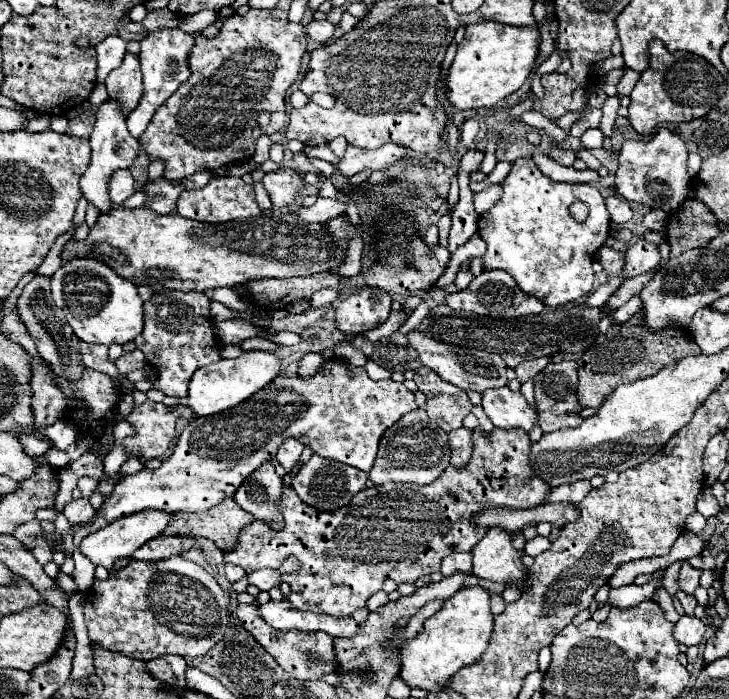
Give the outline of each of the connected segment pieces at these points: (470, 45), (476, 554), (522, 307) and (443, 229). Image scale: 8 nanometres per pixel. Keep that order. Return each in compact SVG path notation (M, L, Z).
M499 22L469 24L447 74L445 98L459 110L495 106L499 100L519 90L527 80L537 58L539 42L541 34L537 28L511 28Z
M487 528L471 554L475 576L493 582L517 582L521 592L527 588L527 568L521 564L521 556L513 548L509 532L503 528Z
M485 270L471 280L465 290L449 294L445 304L453 310L469 310L479 316L495 316L495 318L519 318L539 314L543 310L543 302L531 294L525 294L511 274L505 270Z
M449 214L441 216L437 226L439 226L439 244L447 246L447 236L449 236L449 228L451 228L451 216Z

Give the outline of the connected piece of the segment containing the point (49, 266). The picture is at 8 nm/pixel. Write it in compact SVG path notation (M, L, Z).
M67 234L67 236L59 236L59 240L55 242L55 248L51 248L51 252L47 254L47 260L41 268L37 268L37 274L43 274L43 276L53 276L59 268L61 268L61 248L63 244L71 238L73 234Z

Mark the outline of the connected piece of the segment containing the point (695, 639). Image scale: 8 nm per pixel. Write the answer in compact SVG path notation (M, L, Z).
M681 616L673 628L675 640L685 646L699 644L703 640L703 634L705 634L705 624L697 616Z

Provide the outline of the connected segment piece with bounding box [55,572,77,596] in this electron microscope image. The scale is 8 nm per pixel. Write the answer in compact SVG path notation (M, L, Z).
M59 572L57 574L57 584L63 588L63 590L67 590L69 592L69 596L73 596L73 594L77 594L77 584L73 582L73 578L71 576L67 576L67 574L63 574L63 572Z

